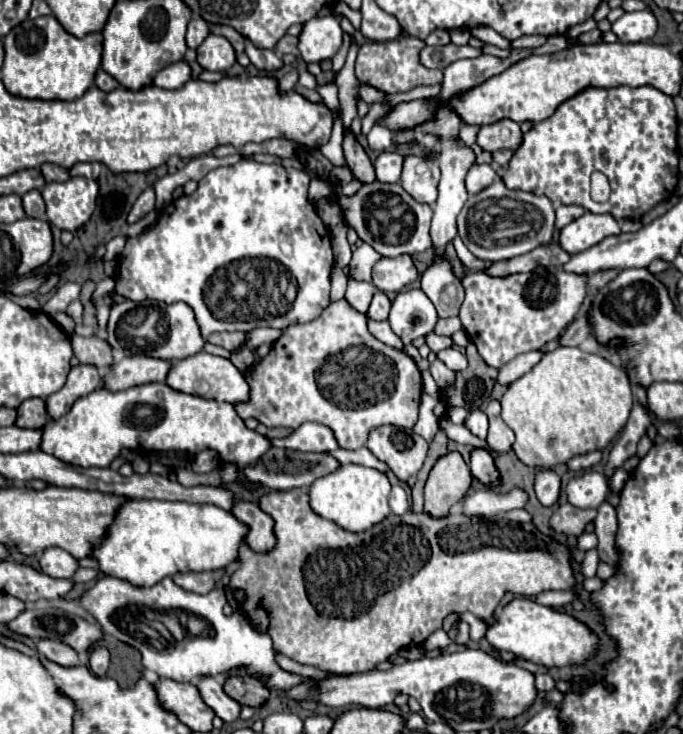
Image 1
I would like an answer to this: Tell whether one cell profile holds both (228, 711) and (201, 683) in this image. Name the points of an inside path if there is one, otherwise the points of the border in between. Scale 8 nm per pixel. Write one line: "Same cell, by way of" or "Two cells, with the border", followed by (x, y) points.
Same cell, by way of (213, 699)

